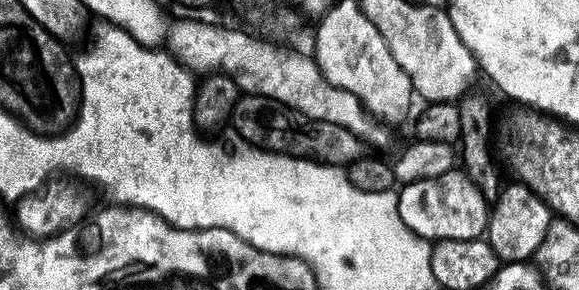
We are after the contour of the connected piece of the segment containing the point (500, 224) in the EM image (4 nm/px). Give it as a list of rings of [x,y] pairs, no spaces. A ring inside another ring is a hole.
[[[504,183],[489,208],[485,239],[500,262],[517,264],[534,257],[553,219],[547,203],[528,184]],[[495,204],[495,205],[494,205]]]

